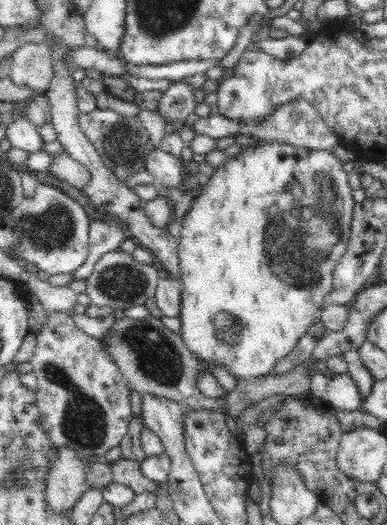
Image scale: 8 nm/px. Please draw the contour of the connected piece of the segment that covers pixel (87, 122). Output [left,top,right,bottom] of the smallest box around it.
[79,108,151,184]

